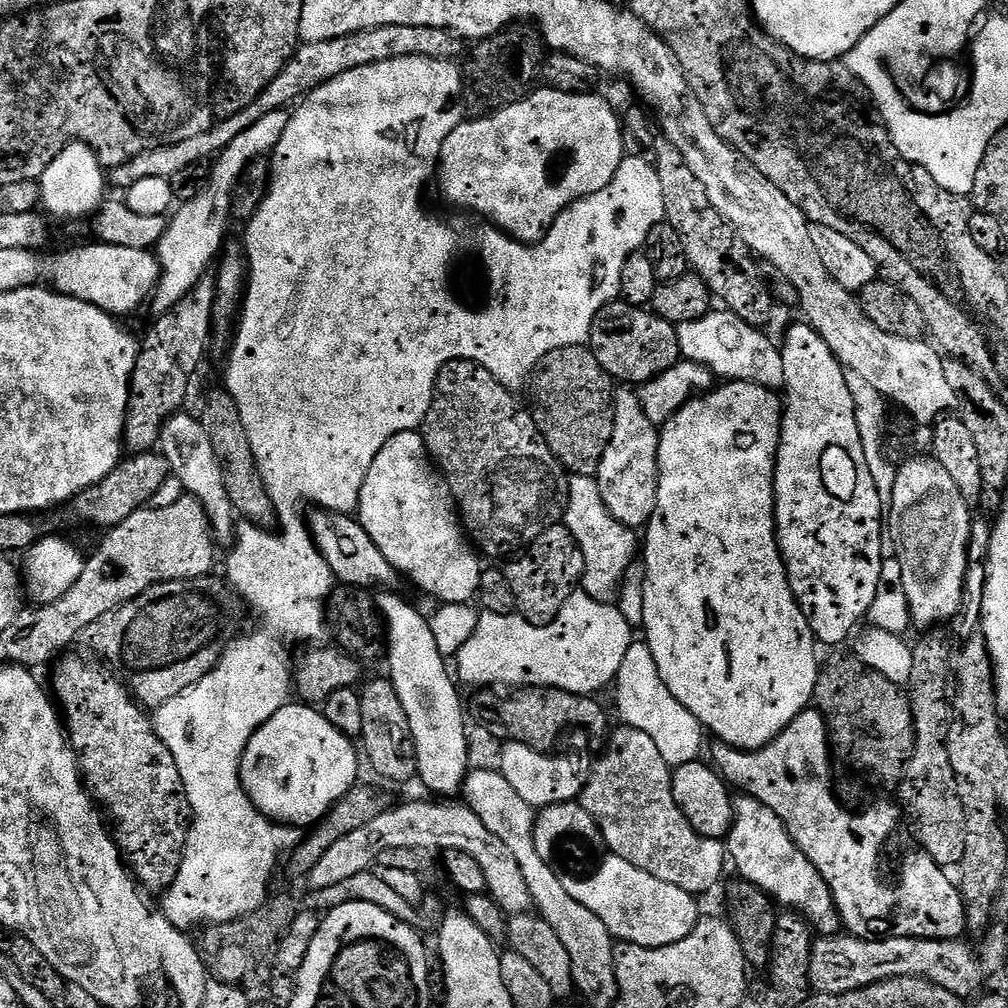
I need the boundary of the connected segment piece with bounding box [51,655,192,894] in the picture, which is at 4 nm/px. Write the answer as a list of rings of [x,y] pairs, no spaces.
[[[67,656],[55,665],[57,668],[52,676],[51,691],[62,713],[70,747],[79,759],[80,775],[92,793],[93,800],[106,813],[114,829],[114,839],[120,848],[121,857],[132,875],[149,893],[163,893],[178,878],[192,823],[192,807],[188,801],[188,792],[184,789],[184,779],[174,762],[174,754],[170,754],[156,733],[153,717],[137,703],[121,677],[119,680],[111,676],[103,668],[105,665],[95,659],[92,661],[83,660],[80,656]]]

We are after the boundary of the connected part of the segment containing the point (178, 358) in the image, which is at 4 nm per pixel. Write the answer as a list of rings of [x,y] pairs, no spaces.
[[[211,279],[201,280],[200,285],[182,302],[178,302],[169,312],[163,313],[160,320],[142,340],[142,347],[132,375],[132,389],[128,395],[128,417],[124,427],[123,447],[129,453],[151,452],[160,443],[160,435],[164,424],[185,407],[188,400],[188,387],[192,384],[192,375],[200,368],[204,360],[204,351],[208,348],[208,340],[213,339],[212,307],[216,301],[216,285]]]

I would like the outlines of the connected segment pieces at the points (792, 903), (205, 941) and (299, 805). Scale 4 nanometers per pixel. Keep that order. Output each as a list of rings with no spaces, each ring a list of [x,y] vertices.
[[[737,795],[732,801],[732,828],[726,837],[730,864],[737,868],[739,879],[748,880],[772,897],[777,905],[799,912],[820,936],[835,936],[841,931],[840,916],[832,901],[830,886],[818,874],[814,862],[790,838],[782,818],[762,806],[758,798]]]
[[[275,896],[249,916],[239,916],[229,924],[207,925],[204,937],[198,940],[200,957],[209,973],[224,984],[241,988],[252,1002],[262,999],[273,987],[278,946],[298,911],[294,897]]]
[[[289,702],[278,710],[278,714],[274,714],[256,731],[250,738],[250,742],[244,751],[244,757],[240,760],[240,780],[244,783],[244,789],[248,797],[254,802],[254,806],[263,816],[269,816],[271,820],[285,826],[315,826],[328,815],[328,811],[336,805],[343,796],[351,789],[357,787],[356,771],[359,770],[360,764],[356,761],[356,752],[358,756],[358,748],[356,748],[349,737],[343,736],[341,732],[324,716],[323,711],[317,710],[315,707],[309,706],[304,702]]]

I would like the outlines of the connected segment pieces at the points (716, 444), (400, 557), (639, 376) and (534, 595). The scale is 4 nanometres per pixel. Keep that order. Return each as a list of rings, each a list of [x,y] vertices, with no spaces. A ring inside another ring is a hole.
[[[741,380],[721,383],[719,386],[713,387],[711,392],[705,392],[697,396],[695,400],[689,400],[688,403],[681,406],[675,416],[671,416],[667,424],[660,428],[660,445],[658,446],[658,502],[656,503],[652,519],[648,521],[646,531],[642,536],[642,558],[644,554],[644,561],[642,561],[644,569],[643,631],[645,633],[648,632],[646,642],[650,646],[650,654],[654,654],[654,662],[658,662],[658,674],[662,674],[662,682],[666,682],[666,687],[670,690],[670,694],[674,694],[674,698],[678,698],[678,702],[682,702],[682,706],[686,706],[686,710],[690,710],[690,714],[694,714],[694,718],[698,718],[698,722],[705,730],[711,733],[711,735],[713,732],[716,735],[715,739],[719,743],[729,744],[732,748],[741,748],[743,752],[753,752],[756,748],[766,746],[771,740],[778,738],[778,734],[782,734],[782,730],[786,730],[786,726],[790,726],[790,722],[794,722],[794,718],[798,714],[806,711],[809,705],[813,703],[816,694],[816,683],[818,682],[821,665],[821,661],[819,659],[816,660],[818,641],[810,630],[807,618],[802,614],[800,603],[794,598],[792,587],[788,581],[788,572],[784,568],[784,559],[780,556],[780,546],[776,543],[776,452],[780,448],[781,419],[782,400],[773,389],[763,388],[757,384],[747,384]]]
[[[419,431],[394,434],[386,446],[378,450],[378,458],[374,458],[374,466],[370,466],[366,482],[362,482],[358,519],[370,538],[374,538],[374,546],[382,550],[384,557],[396,567],[401,577],[408,579],[409,576],[422,591],[437,596],[440,599],[438,601],[444,604],[467,604],[479,593],[481,557],[465,533],[456,500],[444,473],[429,456],[424,437]]]
[[[613,302],[594,318],[588,344],[594,358],[598,358],[598,366],[602,366],[609,376],[628,386],[639,386],[680,363],[682,357],[676,330],[677,325],[664,321],[647,307]]]
[[[559,523],[550,530],[546,530],[538,538],[534,538],[520,554],[517,560],[509,562],[508,568],[503,569],[504,577],[510,582],[510,590],[514,590],[516,612],[534,626],[546,626],[554,622],[554,618],[558,618],[562,606],[566,606],[573,592],[581,587],[581,580],[584,576],[582,550],[579,549],[579,544],[570,530],[565,528],[563,523]]]

